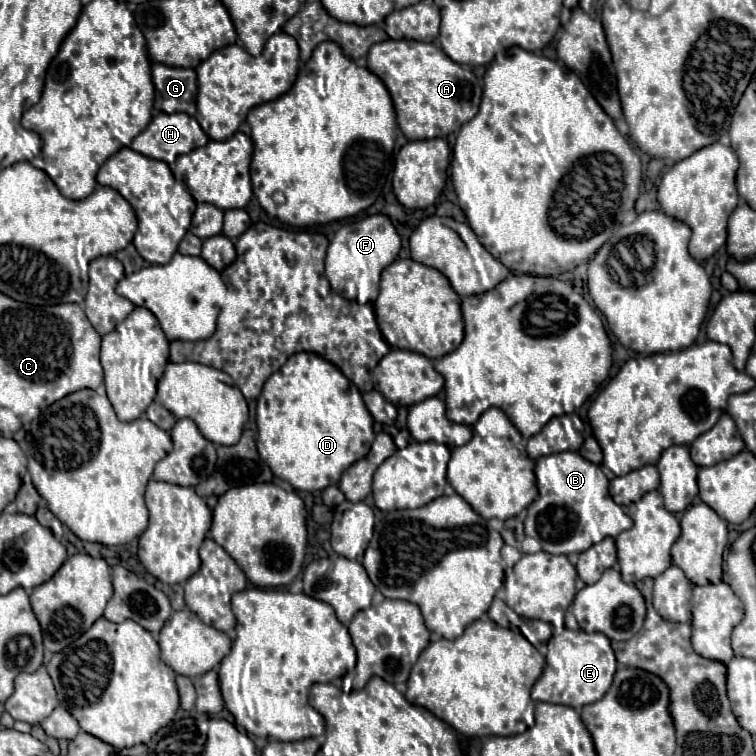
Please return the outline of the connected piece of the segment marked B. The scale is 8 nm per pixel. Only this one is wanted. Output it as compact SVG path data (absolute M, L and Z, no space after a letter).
M559 452L539 458L535 478L539 496L527 508L525 534L539 540L541 548L549 554L585 552L595 542L607 536L615 538L633 526L629 524L629 516L609 496L609 480L601 468L577 452Z

